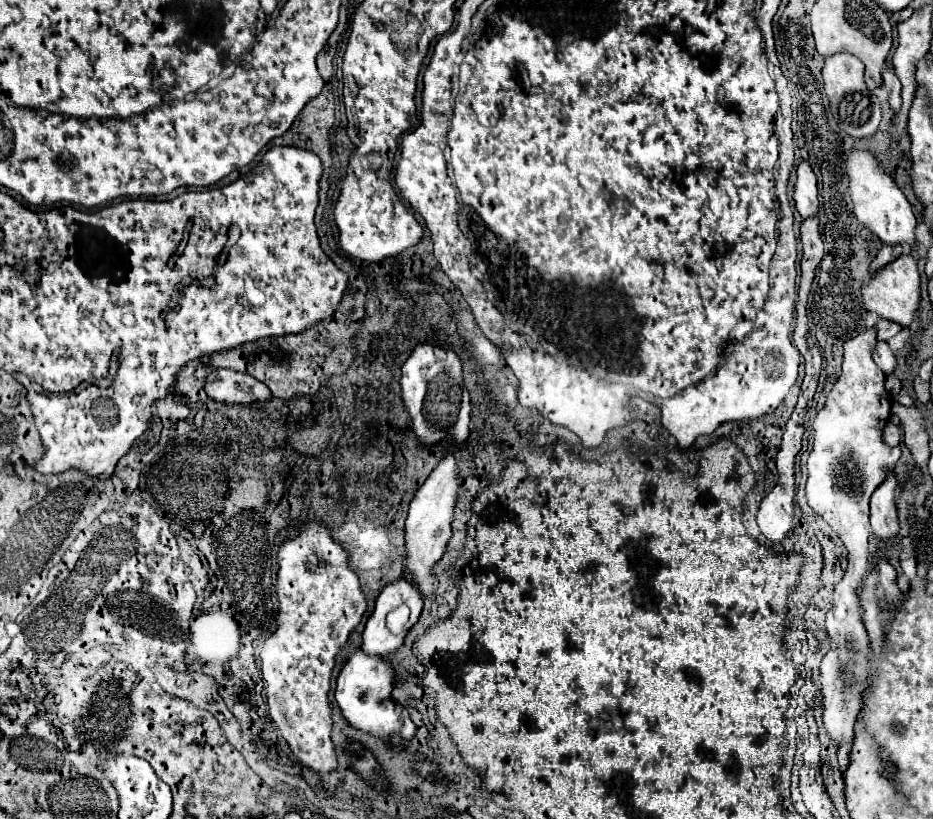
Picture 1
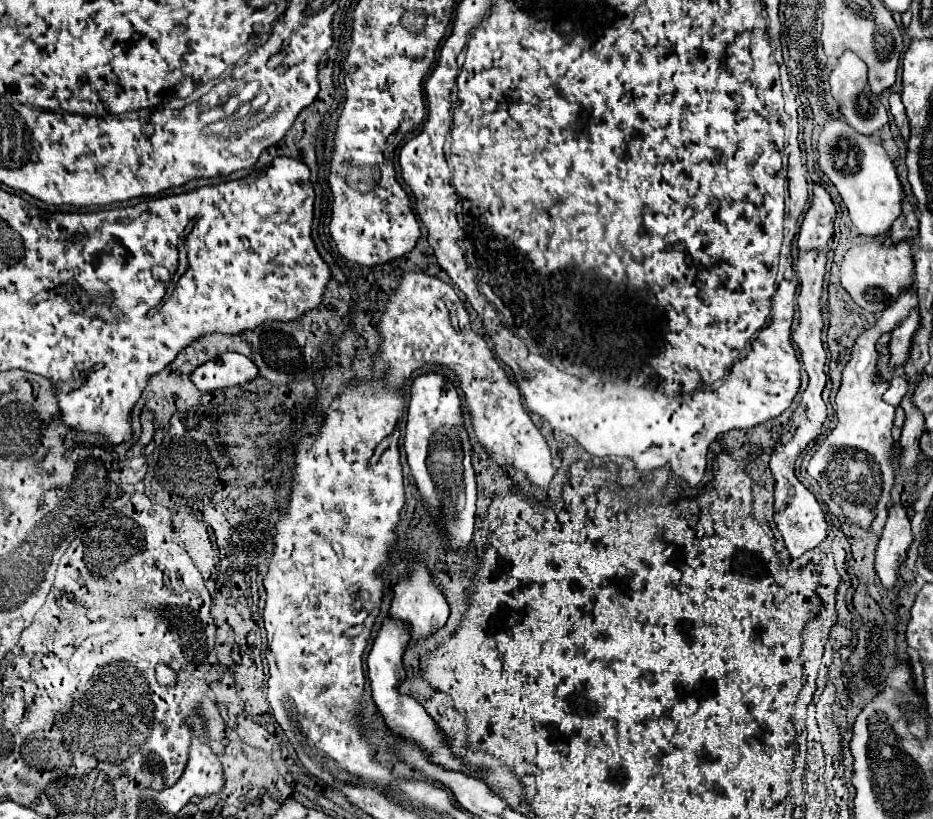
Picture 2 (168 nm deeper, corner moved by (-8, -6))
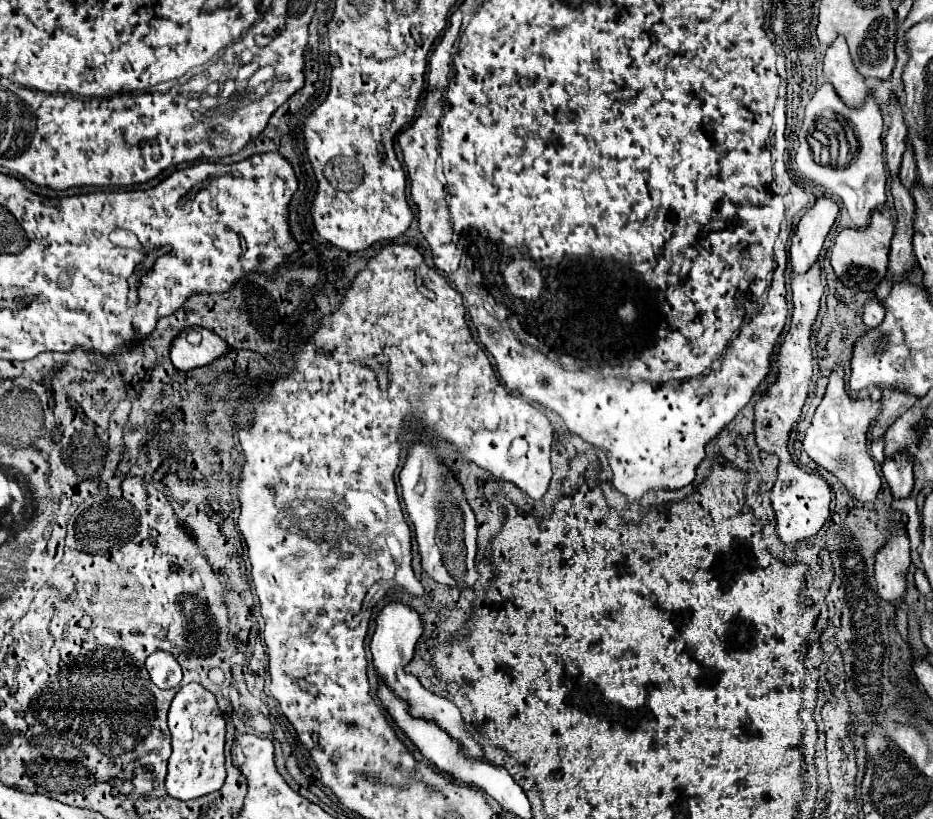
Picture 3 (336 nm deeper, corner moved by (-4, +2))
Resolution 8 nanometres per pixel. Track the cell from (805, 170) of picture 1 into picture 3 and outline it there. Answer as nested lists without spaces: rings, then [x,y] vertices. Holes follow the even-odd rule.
[[[820,197],[816,199],[814,207],[808,209],[806,215],[800,219],[790,245],[790,263],[794,275],[806,273],[818,261],[824,239],[834,225],[836,215],[838,205],[828,197]]]

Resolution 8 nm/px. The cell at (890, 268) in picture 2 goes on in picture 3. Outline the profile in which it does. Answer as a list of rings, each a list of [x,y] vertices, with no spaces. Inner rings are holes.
[[[880,211],[872,213],[870,225],[866,229],[860,229],[860,231],[858,229],[842,229],[830,249],[830,263],[832,263],[836,277],[850,289],[874,291],[886,275],[892,237],[894,237],[894,223],[890,217],[882,215]]]

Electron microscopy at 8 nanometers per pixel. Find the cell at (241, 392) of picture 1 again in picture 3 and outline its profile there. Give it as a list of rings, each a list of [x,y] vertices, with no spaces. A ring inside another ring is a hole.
[[[198,329],[202,335],[202,341],[198,345],[192,345],[186,341],[186,331],[178,333],[178,337],[170,345],[170,359],[176,369],[190,371],[194,367],[202,367],[218,359],[228,351],[228,343],[220,339],[210,329]]]

